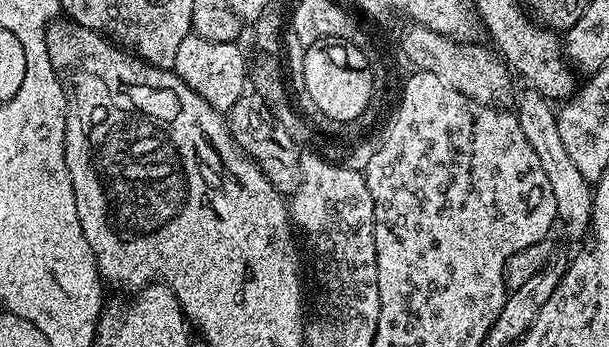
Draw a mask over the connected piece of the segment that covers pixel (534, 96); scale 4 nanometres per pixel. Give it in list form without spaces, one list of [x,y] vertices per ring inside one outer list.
[[[529,85],[520,86],[514,92],[513,113],[517,118],[517,125],[524,133],[527,142],[535,151],[541,167],[545,171],[556,203],[556,218],[563,223],[566,231],[577,237],[588,232],[593,218],[593,192],[590,182],[576,167],[574,160],[569,156],[559,134],[556,110],[550,100],[537,89]]]

